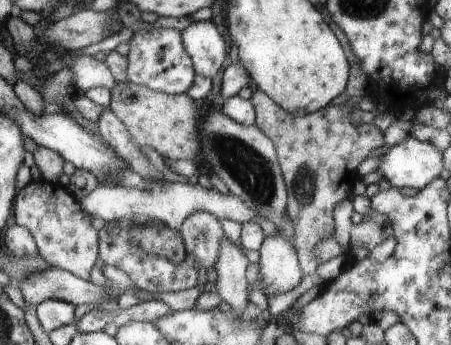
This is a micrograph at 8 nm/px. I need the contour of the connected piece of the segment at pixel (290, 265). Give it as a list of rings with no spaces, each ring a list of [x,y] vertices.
[[[282,234],[265,238],[259,251],[258,266],[262,280],[266,282],[266,288],[262,292],[266,296],[292,291],[302,282],[303,272],[297,250]]]

